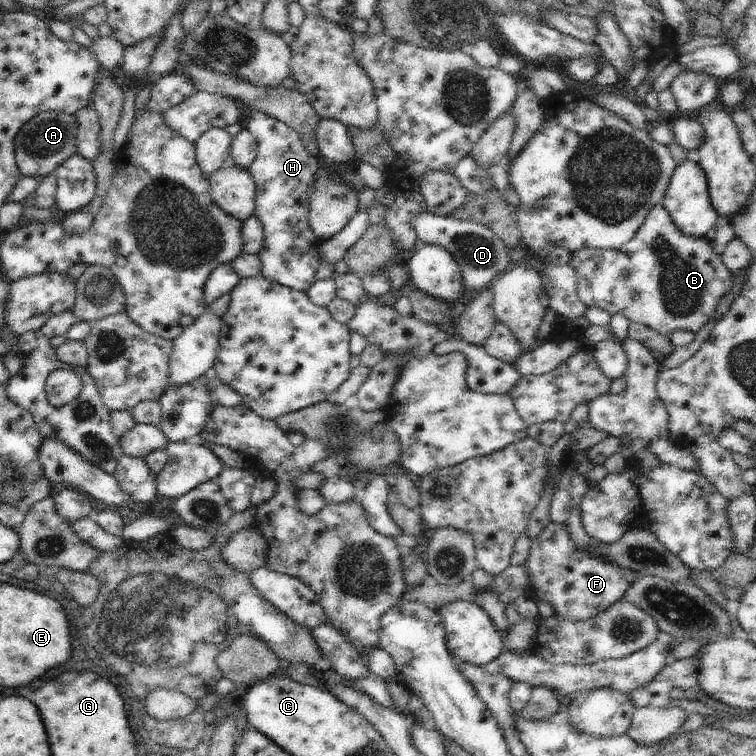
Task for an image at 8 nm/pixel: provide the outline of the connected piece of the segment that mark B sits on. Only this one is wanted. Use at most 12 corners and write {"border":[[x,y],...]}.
{"border":[[662,203],[572,256],[586,306],[665,337],[713,318],[734,272]]}

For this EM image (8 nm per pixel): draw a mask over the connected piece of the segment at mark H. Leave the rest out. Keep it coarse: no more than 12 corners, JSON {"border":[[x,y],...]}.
{"border":[[261,110],[247,168],[264,227],[258,277],[306,292],[320,264],[319,162]]}

